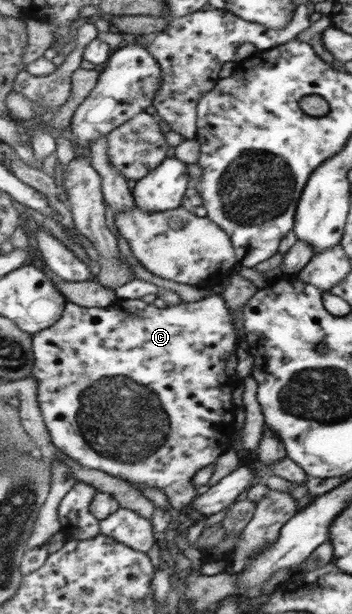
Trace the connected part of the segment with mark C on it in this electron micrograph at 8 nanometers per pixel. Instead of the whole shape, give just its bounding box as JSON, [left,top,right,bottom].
[34,295,238,510]

